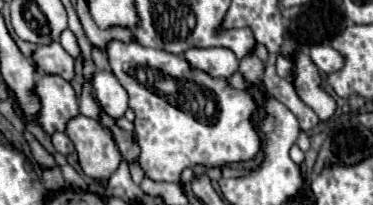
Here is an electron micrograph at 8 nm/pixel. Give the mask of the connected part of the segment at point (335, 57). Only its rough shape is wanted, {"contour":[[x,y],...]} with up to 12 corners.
{"contour":[[332,46],[310,48],[310,58],[326,74],[344,66],[344,56]]}

